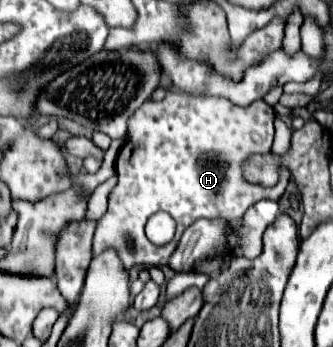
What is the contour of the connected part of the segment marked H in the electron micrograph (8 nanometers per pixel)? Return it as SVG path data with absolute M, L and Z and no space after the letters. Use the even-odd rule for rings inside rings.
M168 88L168 94L162 102L146 102L142 104L128 120L128 137L116 160L116 175L118 181L108 196L108 212L98 220L98 228L94 234L92 256L102 254L108 248L118 252L122 266L130 270L132 266L166 266L172 252L176 250L182 232L200 218L206 220L224 220L224 222L238 222L244 212L256 204L258 200L274 200L278 202L286 192L288 180L278 180L274 188L248 188L248 180L242 174L242 164L252 154L268 154L274 140L274 110L264 100L258 100L246 108L232 104L226 98L218 96L190 96ZM156 212L168 212L178 228L176 236L170 244L154 246L148 242L144 234L146 220ZM126 234L130 234L136 242L134 252L126 246Z

